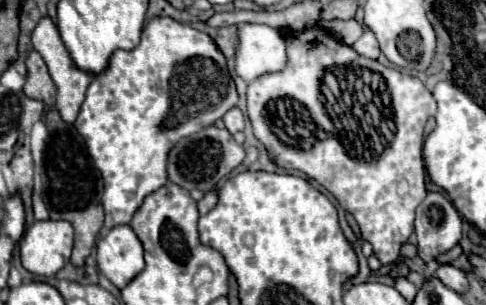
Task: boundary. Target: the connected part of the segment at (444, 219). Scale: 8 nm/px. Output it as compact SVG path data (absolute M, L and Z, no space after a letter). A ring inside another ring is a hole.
M428 192L416 208L416 236L418 256L426 262L438 258L460 242L462 218L444 194Z

